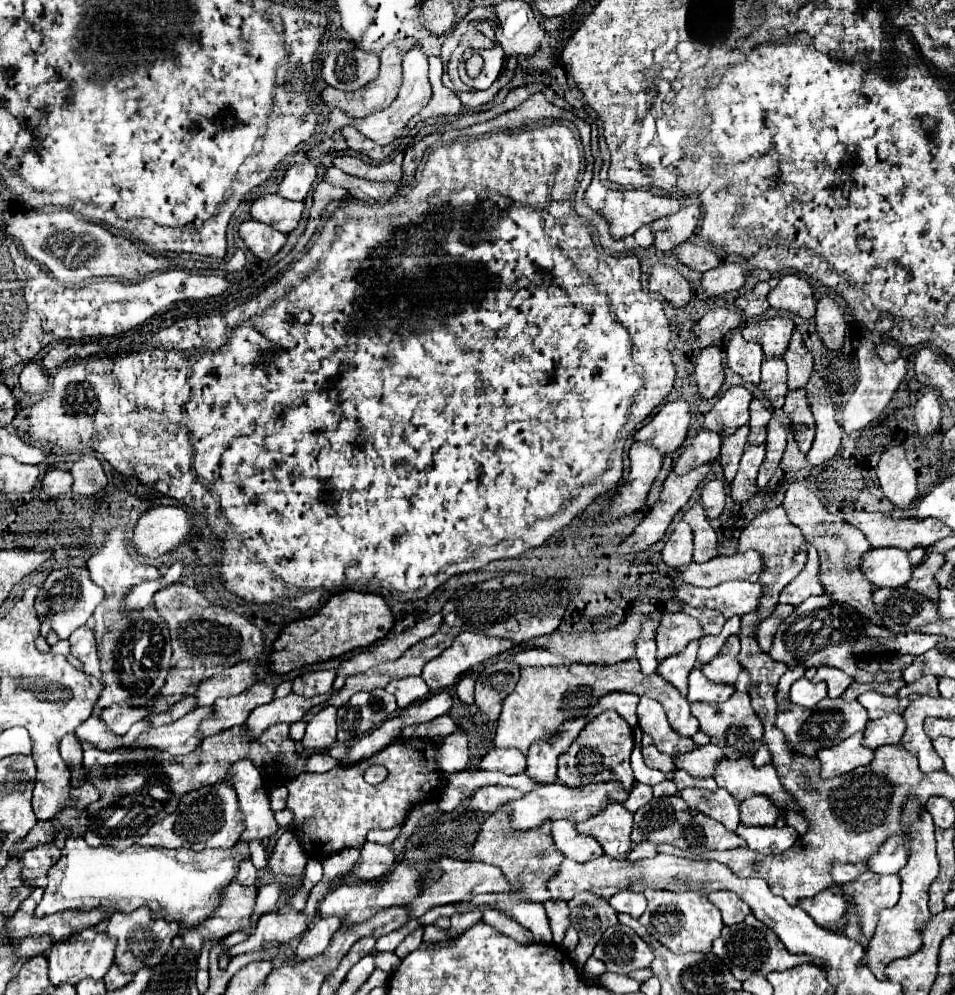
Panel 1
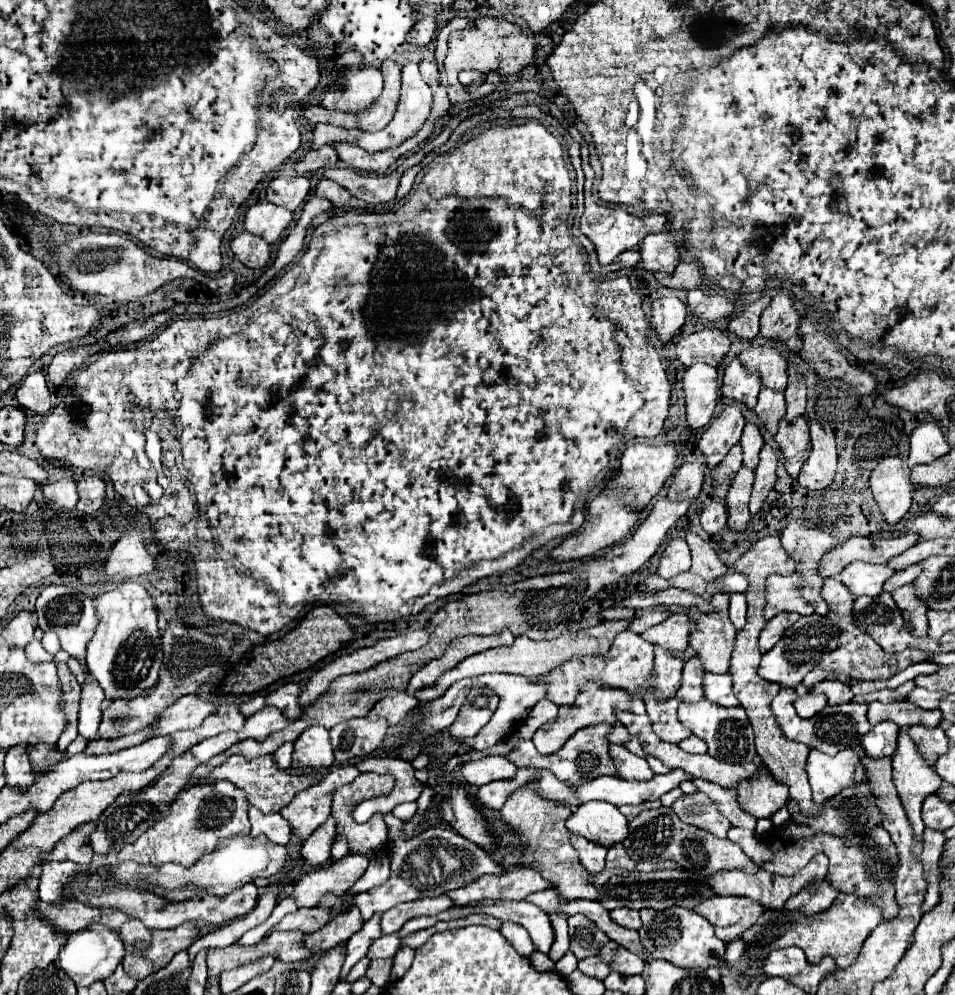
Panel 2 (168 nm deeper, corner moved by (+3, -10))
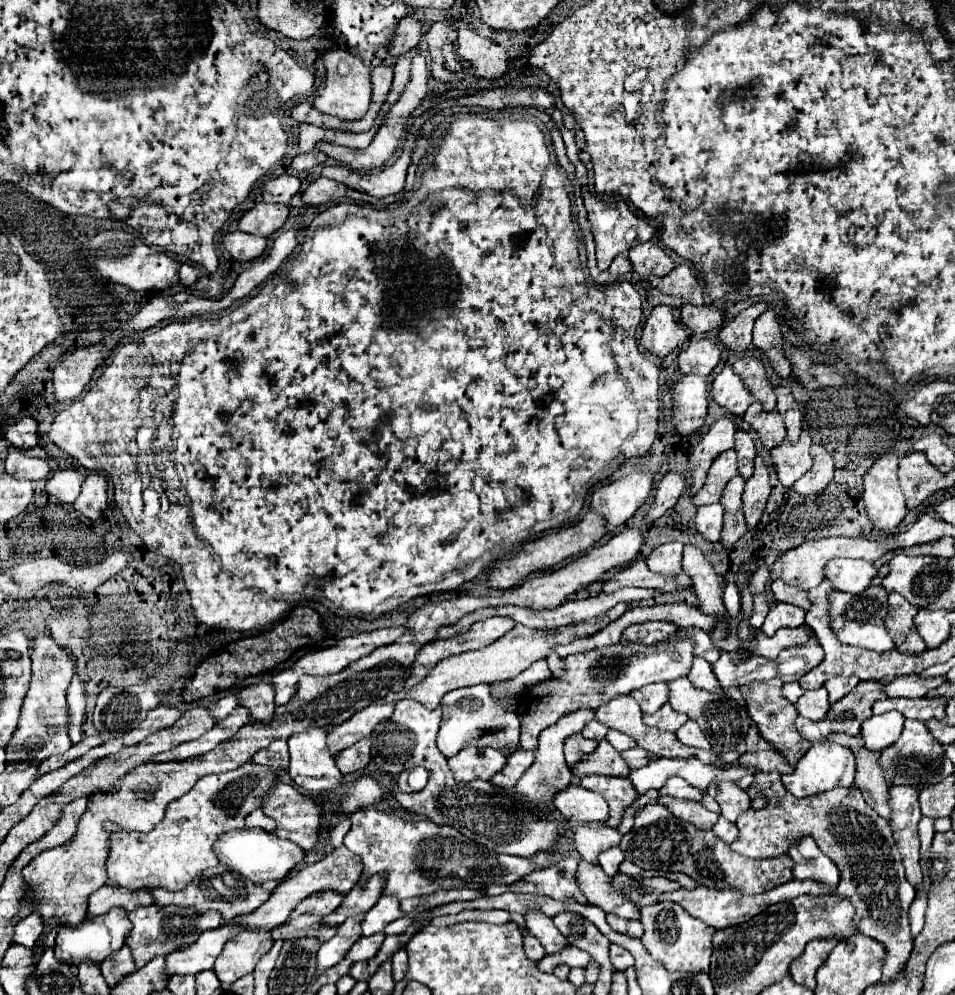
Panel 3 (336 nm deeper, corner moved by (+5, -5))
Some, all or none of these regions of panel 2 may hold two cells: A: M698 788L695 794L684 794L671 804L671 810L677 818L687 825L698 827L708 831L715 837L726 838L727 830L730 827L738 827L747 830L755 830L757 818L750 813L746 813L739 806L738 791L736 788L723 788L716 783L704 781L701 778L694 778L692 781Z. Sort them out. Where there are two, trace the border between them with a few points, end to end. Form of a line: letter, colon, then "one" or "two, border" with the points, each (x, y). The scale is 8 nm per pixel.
A: two, border (698, 792), (701, 791), (732, 826)

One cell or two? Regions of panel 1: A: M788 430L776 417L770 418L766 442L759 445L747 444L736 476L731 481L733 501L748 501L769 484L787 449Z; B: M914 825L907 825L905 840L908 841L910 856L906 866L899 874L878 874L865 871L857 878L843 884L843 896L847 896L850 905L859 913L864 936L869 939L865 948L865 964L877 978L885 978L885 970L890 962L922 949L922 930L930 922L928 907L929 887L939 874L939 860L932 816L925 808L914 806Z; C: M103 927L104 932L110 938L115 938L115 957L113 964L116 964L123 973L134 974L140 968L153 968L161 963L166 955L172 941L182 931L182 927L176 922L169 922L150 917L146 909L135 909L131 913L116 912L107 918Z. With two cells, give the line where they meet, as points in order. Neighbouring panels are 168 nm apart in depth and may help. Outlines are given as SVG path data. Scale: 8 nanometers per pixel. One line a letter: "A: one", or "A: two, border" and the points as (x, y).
A: two, border (765, 443), (764, 458), (759, 466), (756, 477), (758, 489)
B: two, border (899, 874), (900, 891), (897, 903), (877, 914), (876, 926), (870, 939)
C: one

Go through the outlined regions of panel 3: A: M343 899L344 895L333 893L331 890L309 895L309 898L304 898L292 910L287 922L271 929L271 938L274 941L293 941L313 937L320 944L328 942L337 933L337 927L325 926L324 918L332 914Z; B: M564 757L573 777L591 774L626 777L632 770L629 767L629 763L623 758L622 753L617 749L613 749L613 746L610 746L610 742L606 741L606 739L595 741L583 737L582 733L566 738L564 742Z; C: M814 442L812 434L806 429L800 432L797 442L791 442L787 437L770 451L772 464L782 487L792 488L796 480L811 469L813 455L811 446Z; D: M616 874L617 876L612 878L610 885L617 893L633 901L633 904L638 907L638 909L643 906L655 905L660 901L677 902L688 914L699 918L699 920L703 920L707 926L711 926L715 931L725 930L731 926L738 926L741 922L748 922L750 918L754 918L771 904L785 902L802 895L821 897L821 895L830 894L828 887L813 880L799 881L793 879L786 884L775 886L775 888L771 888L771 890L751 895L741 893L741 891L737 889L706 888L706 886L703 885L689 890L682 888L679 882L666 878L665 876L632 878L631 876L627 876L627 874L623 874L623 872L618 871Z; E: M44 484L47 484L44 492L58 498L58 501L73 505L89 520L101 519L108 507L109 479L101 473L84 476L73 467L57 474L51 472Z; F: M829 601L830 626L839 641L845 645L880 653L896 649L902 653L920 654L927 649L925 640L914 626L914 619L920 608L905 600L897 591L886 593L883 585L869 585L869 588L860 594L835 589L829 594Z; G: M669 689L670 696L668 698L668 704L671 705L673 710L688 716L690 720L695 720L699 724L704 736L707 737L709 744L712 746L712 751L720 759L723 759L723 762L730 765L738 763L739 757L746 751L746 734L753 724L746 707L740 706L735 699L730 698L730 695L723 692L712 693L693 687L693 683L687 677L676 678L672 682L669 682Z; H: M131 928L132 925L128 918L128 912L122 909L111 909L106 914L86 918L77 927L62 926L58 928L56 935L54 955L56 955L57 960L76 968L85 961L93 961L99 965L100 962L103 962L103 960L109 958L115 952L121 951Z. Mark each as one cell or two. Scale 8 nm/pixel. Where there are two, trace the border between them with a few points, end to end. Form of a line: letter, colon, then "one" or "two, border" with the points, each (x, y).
A: two, border (323, 918), (304, 913), (288, 919)
B: two, border (598, 741), (595, 749), (571, 769)
C: one
D: two, border (682, 888), (664, 892), (659, 897), (660, 900)
E: two, border (86, 476), (81, 483), (78, 496), (72, 504)
F: two, border (887, 593), (887, 612), (884, 618), (884, 626), (894, 641), (896, 648)
G: one
H: one

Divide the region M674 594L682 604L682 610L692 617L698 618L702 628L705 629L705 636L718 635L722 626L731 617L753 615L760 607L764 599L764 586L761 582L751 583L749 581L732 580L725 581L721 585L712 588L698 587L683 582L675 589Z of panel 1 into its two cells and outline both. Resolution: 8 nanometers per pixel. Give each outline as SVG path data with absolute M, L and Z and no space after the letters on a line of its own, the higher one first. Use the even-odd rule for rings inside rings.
M732 580L712 588L698 587L683 582L674 594L681 604L692 607L708 607L719 611L725 619L753 615L764 599L764 586L761 582Z
M683 604L682 607L682 610L685 611L687 615L698 618L702 628L705 629L705 636L718 635L722 626L727 621L727 619L715 609L710 609L708 607L692 607L687 604Z

